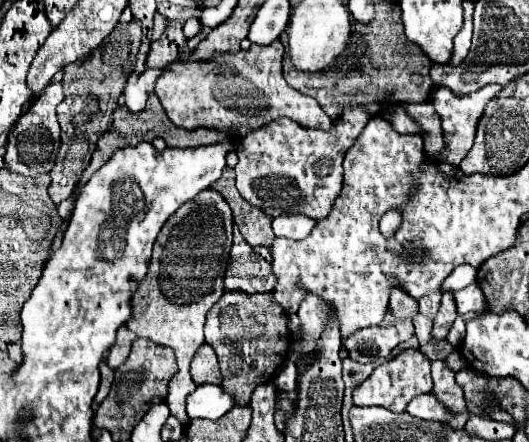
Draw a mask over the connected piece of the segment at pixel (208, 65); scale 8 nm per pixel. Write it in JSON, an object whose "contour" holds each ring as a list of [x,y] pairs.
{"contour":[[[277,39],[271,45],[251,45],[249,51],[231,55],[215,55],[205,61],[173,61],[163,69],[155,83],[155,93],[167,113],[167,117],[183,129],[223,129],[221,115],[239,115],[247,121],[271,121],[277,117],[289,117],[301,127],[331,129],[331,119],[321,105],[287,85],[281,69],[283,45]]]}

